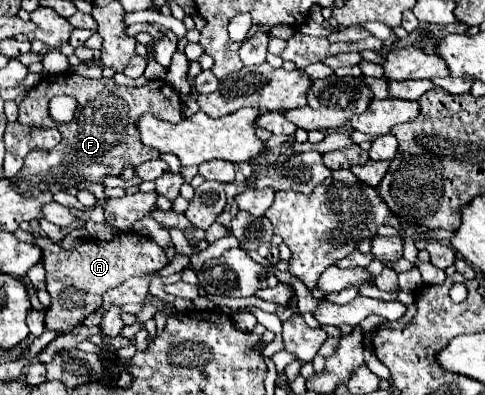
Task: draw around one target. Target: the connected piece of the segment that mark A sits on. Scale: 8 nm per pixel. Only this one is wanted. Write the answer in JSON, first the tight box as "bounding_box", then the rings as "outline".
{"bounding_box":[39,233,167,333],"outline":[[[119,233],[113,241],[89,239],[67,251],[51,239],[41,237],[39,247],[45,259],[47,291],[51,293],[51,305],[45,311],[45,327],[61,333],[69,333],[71,329],[79,327],[87,315],[97,311],[107,289],[121,285],[129,277],[149,275],[167,265],[165,251],[153,239],[137,233]]]}

